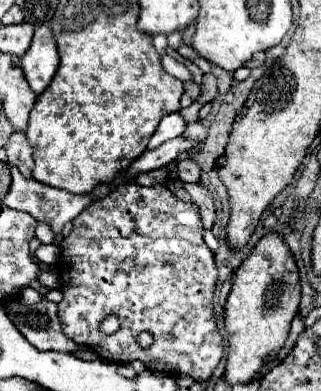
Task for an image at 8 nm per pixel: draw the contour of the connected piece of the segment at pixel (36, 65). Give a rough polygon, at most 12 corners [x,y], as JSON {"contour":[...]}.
{"contour":[[35,29],[21,57],[23,73],[35,95],[51,83],[57,65],[53,31]]}

